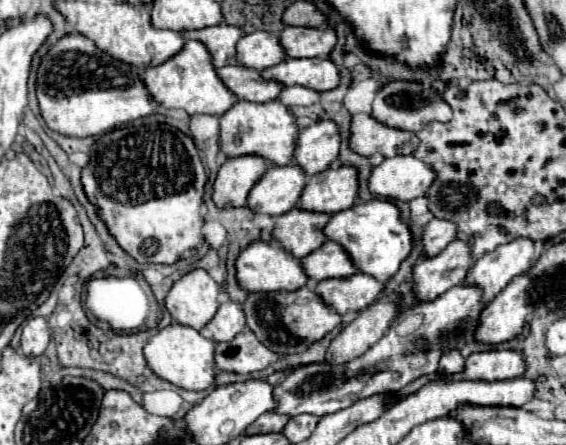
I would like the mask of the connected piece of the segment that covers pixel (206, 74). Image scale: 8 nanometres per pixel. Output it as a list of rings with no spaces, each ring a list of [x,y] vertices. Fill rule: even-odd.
[[[187,40],[183,50],[169,58],[167,62],[163,62],[161,66],[147,68],[143,72],[143,80],[155,102],[159,102],[165,108],[181,108],[191,116],[193,114],[221,116],[237,102],[237,96],[219,78],[207,46],[197,40]]]

